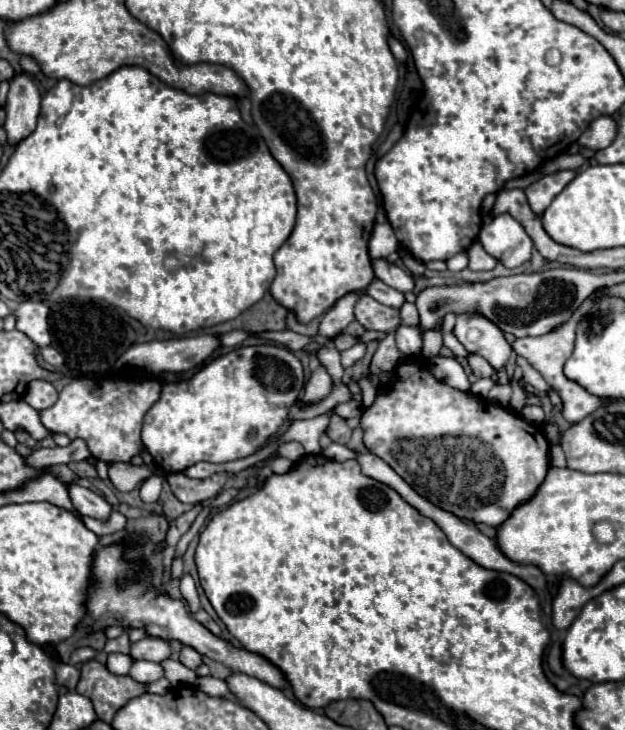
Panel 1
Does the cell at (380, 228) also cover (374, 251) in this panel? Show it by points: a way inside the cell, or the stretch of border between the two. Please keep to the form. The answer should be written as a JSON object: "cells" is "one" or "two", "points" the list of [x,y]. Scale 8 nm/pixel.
{"cells":"one","points":[[380,240]]}

